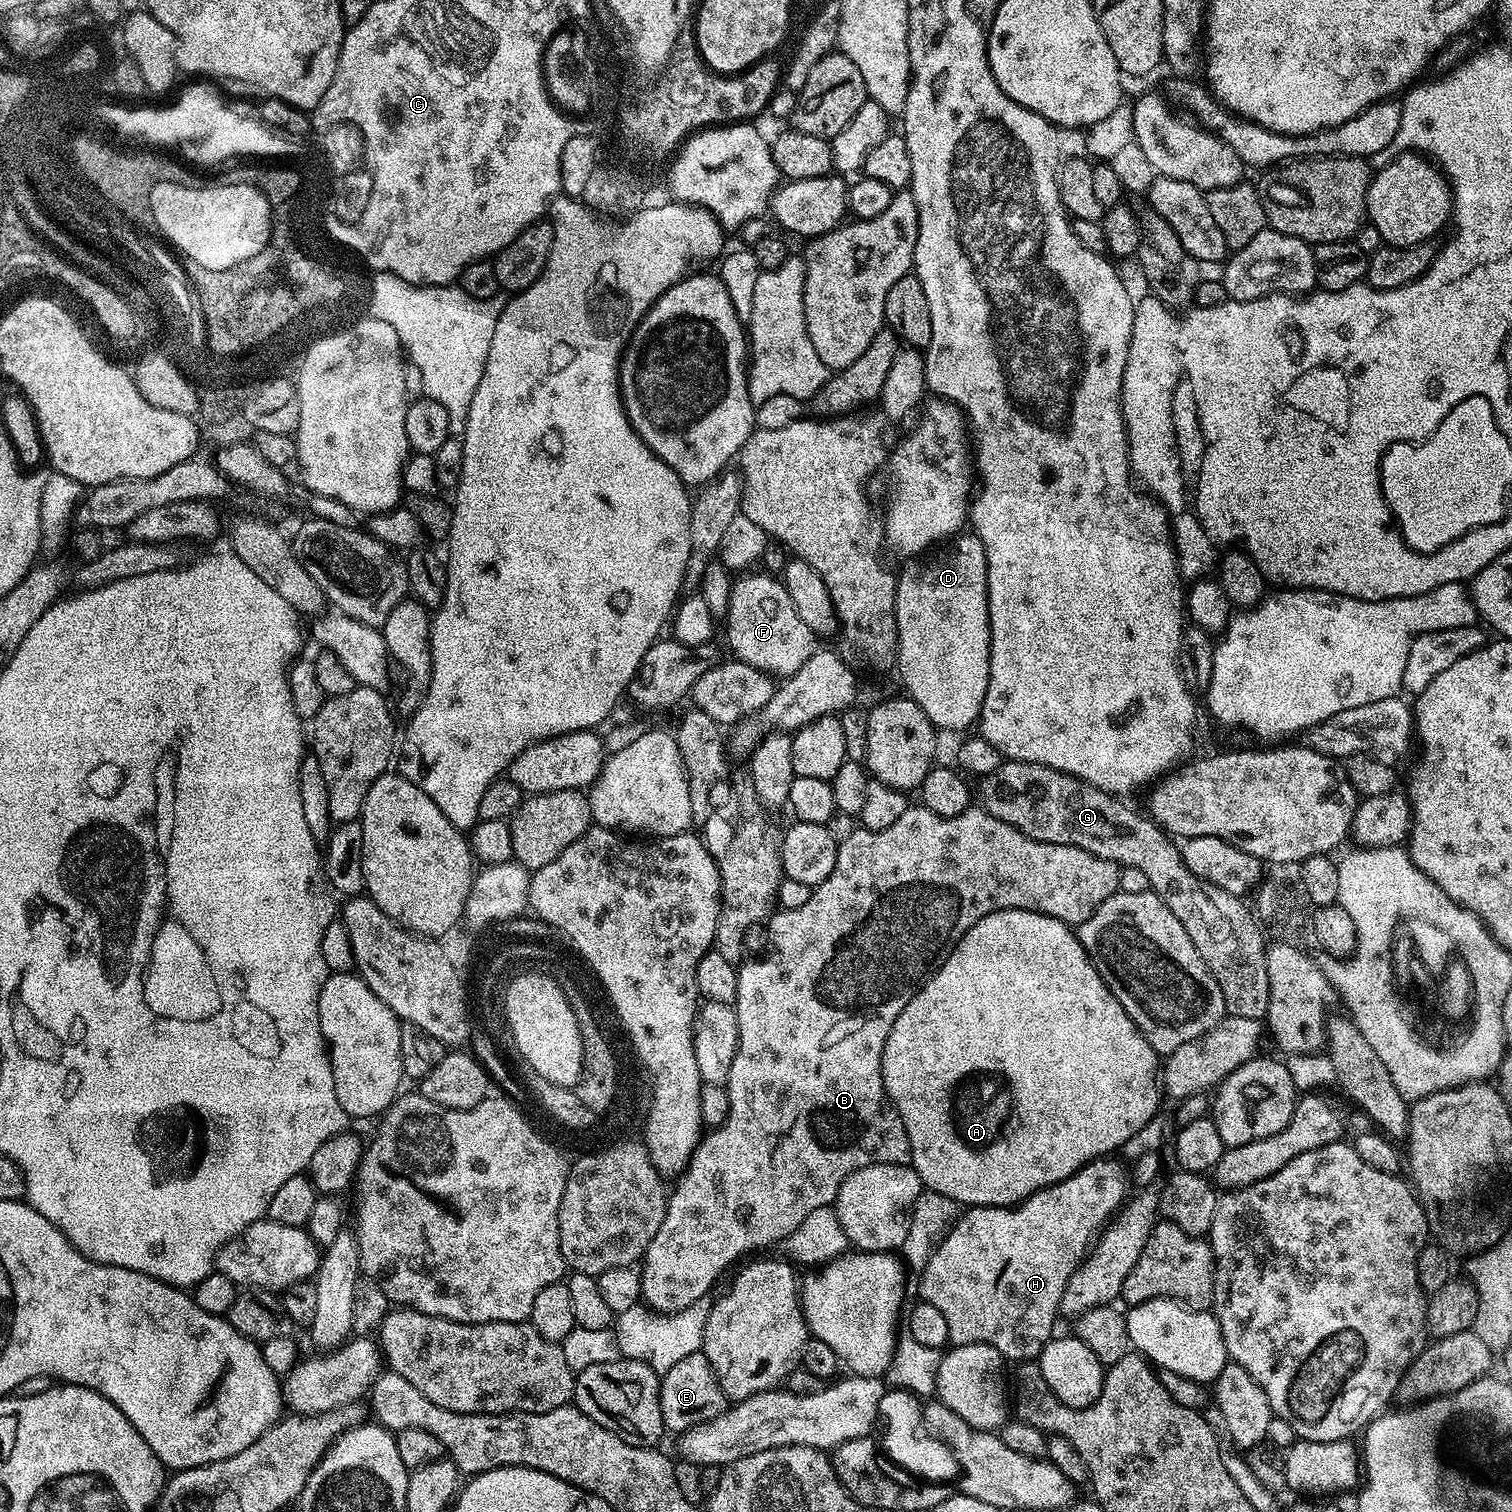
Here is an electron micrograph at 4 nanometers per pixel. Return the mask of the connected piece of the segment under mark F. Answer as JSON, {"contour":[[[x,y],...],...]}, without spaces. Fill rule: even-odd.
{"contour":[[[744,574],[744,576],[735,581],[732,585],[732,593],[730,594],[730,606],[728,607],[728,615],[726,617],[726,625],[728,624],[728,648],[735,659],[746,662],[750,666],[754,666],[758,670],[768,673],[773,678],[787,678],[793,676],[798,669],[804,665],[806,658],[810,658],[818,651],[818,637],[816,633],[810,630],[810,626],[806,626],[806,622],[802,622],[802,617],[798,615],[798,610],[794,610],[794,602],[790,602],[790,594],[784,589],[783,583],[775,575],[763,574],[764,576],[748,576],[752,574]]]}

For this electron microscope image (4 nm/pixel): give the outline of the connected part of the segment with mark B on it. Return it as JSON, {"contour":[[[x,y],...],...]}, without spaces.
{"contour":[[[910,806],[906,814],[902,814],[894,826],[886,826],[886,830],[875,832],[860,826],[854,834],[850,834],[850,838],[839,841],[834,870],[830,870],[830,878],[813,887],[810,902],[806,902],[806,906],[798,906],[798,910],[785,908],[773,911],[767,921],[772,953],[765,960],[752,960],[749,964],[744,962],[739,965],[738,994],[734,1005],[738,1014],[738,1050],[734,1054],[734,1066],[730,1068],[726,1085],[730,1114],[725,1124],[711,1129],[701,1139],[688,1167],[675,1181],[676,1189],[673,1192],[671,1189],[668,1212],[662,1218],[662,1226],[658,1226],[658,1234],[654,1234],[650,1246],[645,1250],[640,1268],[643,1303],[656,1314],[686,1310],[686,1306],[709,1295],[708,1291],[715,1286],[716,1279],[739,1256],[756,1252],[759,1248],[768,1248],[771,1244],[779,1245],[787,1236],[794,1234],[802,1222],[806,1222],[806,1214],[832,1206],[839,1187],[848,1175],[872,1163],[911,1165],[912,1151],[908,1135],[882,1082],[882,1050],[894,1022],[898,1022],[898,1014],[906,1010],[906,1002],[910,1002],[910,998],[918,994],[918,990],[940,969],[946,958],[950,958],[954,946],[968,933],[970,926],[977,924],[986,914],[1011,908],[1034,910],[1038,914],[1058,918],[1069,926],[1079,926],[1086,922],[1086,918],[1090,918],[1090,914],[1094,914],[1098,906],[1102,906],[1102,902],[1106,902],[1106,898],[1120,891],[1120,870],[1121,865],[1106,858],[1098,858],[1078,846],[1038,842],[1014,826],[994,818],[980,806],[970,806],[954,818],[942,818],[923,806]]]}

